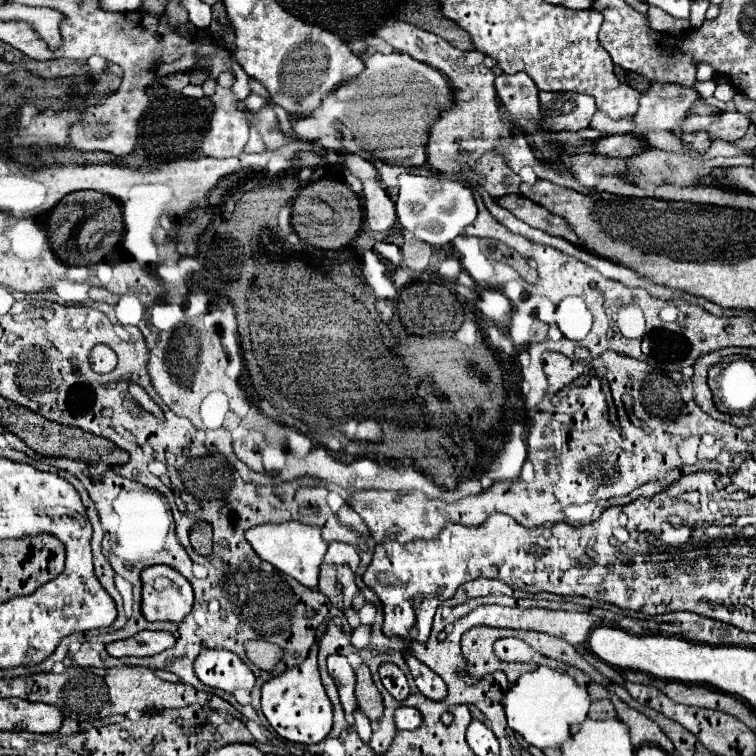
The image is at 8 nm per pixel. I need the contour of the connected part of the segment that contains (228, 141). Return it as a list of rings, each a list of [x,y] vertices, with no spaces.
[[[215,86],[211,104],[213,114],[209,120],[209,132],[199,150],[213,158],[231,158],[241,154],[249,139],[247,108],[235,98],[231,88],[225,86]]]

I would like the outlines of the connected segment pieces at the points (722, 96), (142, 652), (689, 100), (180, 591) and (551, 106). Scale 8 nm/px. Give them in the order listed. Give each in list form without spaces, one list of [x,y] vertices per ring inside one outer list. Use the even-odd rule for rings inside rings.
[[[723,82],[723,84],[719,84],[717,86],[717,90],[715,90],[715,98],[717,100],[721,100],[721,102],[729,102],[729,100],[733,100],[733,96],[735,96],[737,92],[735,92],[735,88],[733,88],[733,84],[729,84],[729,82]]]
[[[143,630],[131,638],[107,644],[107,652],[115,658],[121,658],[121,656],[153,656],[153,654],[159,654],[159,652],[171,648],[173,644],[175,644],[175,638],[171,636],[171,632]]]
[[[653,82],[649,92],[641,96],[635,124],[637,128],[677,132],[697,100],[699,96],[693,88]]]
[[[153,566],[141,572],[141,614],[147,622],[167,620],[179,622],[191,612],[193,588],[191,584],[173,568]],[[157,578],[167,578],[169,584],[163,590],[155,590],[153,582]]]
[[[541,92],[543,122],[559,130],[583,130],[595,114],[595,100],[575,92]]]

